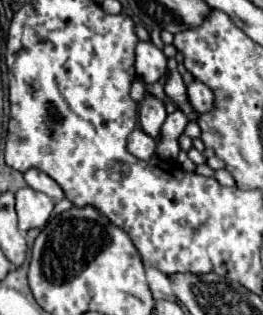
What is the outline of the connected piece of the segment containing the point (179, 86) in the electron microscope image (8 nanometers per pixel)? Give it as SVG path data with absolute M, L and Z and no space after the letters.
M174 57L168 59L168 70L171 78L169 78L167 84L165 84L165 94L181 108L181 112L183 112L191 122L197 122L201 114L191 106L189 96L187 96L187 86L185 86L185 82L183 82L177 66L178 62Z

